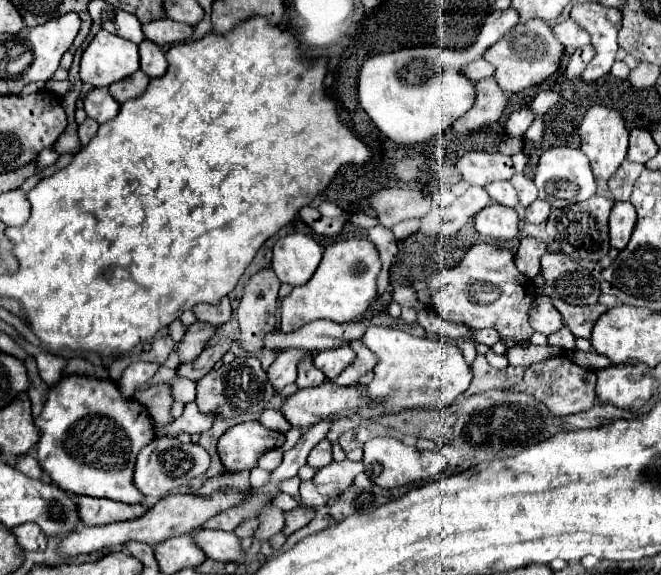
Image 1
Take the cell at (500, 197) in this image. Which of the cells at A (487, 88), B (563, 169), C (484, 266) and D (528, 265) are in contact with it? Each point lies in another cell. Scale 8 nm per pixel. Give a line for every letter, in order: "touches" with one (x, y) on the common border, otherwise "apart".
A: apart
B: apart
C: apart
D: apart

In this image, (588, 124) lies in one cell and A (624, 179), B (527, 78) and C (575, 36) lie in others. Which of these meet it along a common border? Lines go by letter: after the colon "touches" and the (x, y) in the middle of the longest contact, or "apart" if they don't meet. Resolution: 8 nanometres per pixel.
A: touches (616, 170)
B: apart
C: apart

